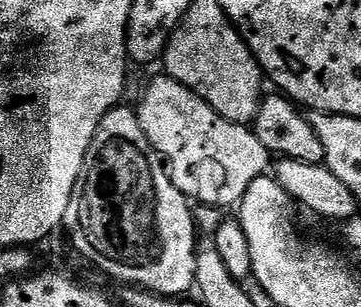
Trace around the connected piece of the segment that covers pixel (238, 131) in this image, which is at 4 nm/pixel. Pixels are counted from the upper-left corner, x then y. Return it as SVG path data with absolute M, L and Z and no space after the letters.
M165 73L148 85L136 113L151 145L166 161L174 186L188 197L198 197L200 204L222 209L236 206L249 184L270 168L271 154L252 128L225 119L192 89Z

